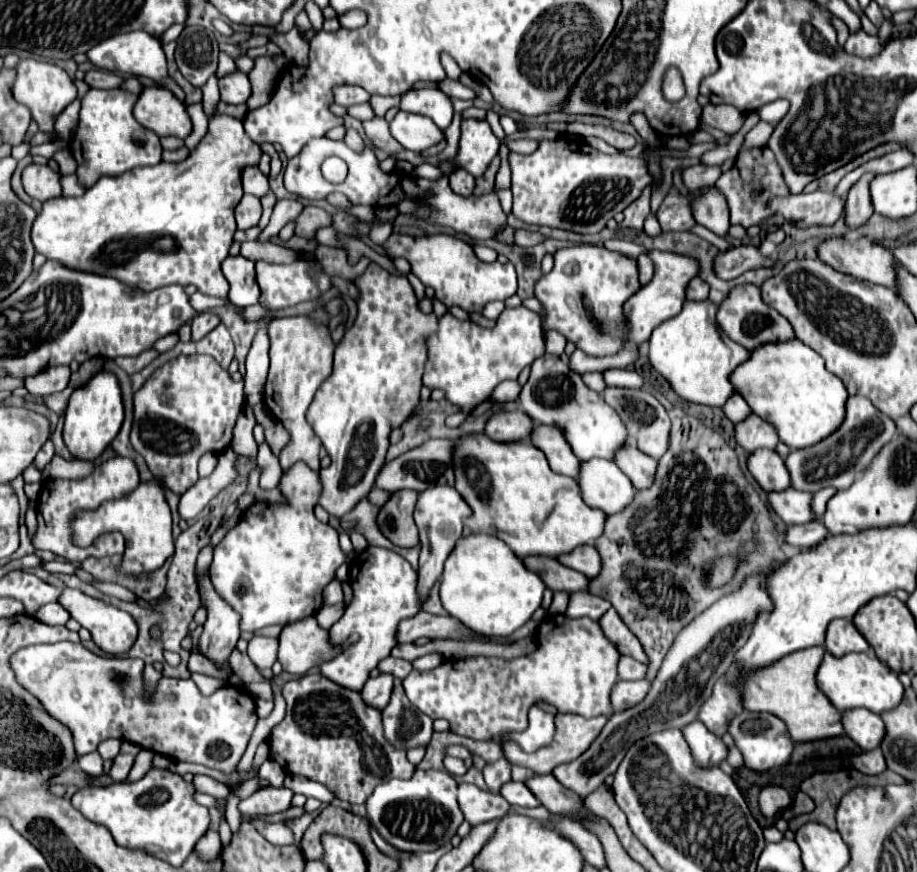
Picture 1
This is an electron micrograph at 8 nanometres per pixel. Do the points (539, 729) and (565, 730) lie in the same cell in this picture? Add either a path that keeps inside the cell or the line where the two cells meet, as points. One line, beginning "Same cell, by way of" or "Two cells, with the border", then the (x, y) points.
Two cells, with the border (508, 737), (515, 740), (515, 743), (518, 743), (522, 750), (529, 753), (549, 746), (555, 734), (555, 716)

